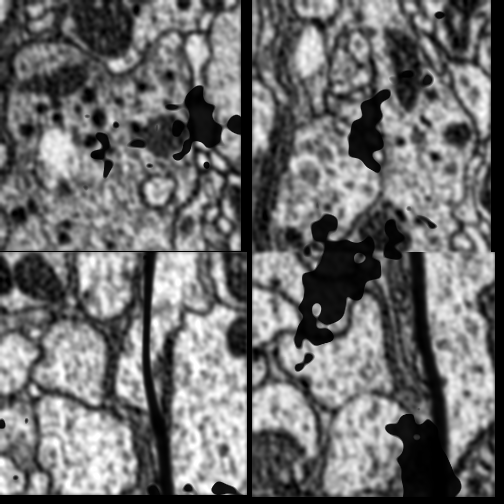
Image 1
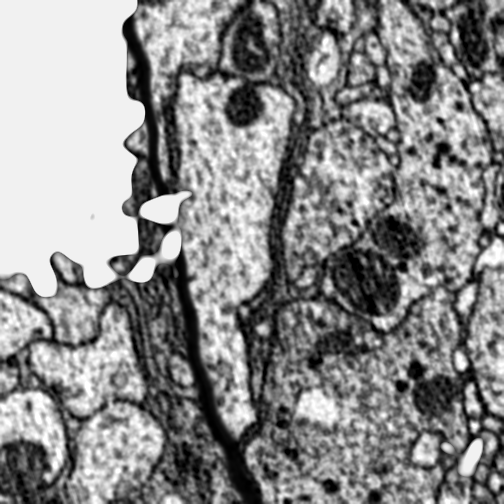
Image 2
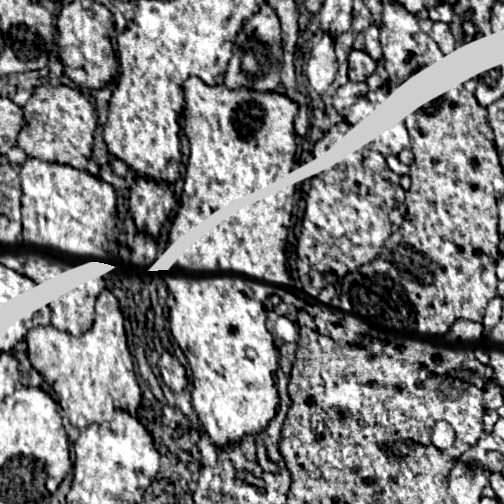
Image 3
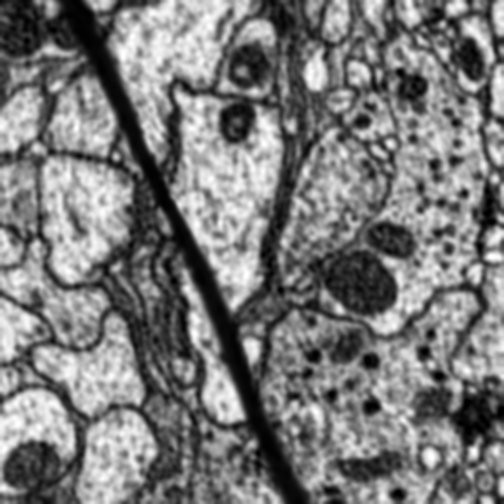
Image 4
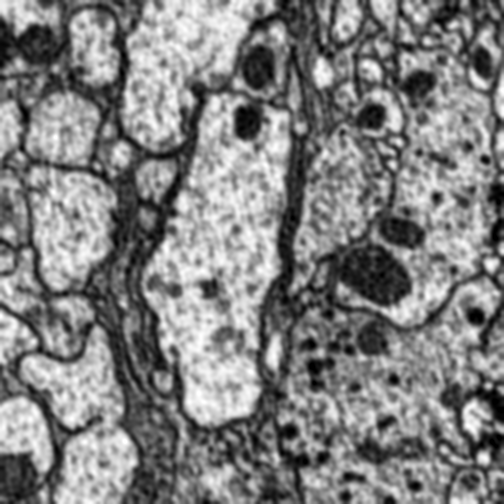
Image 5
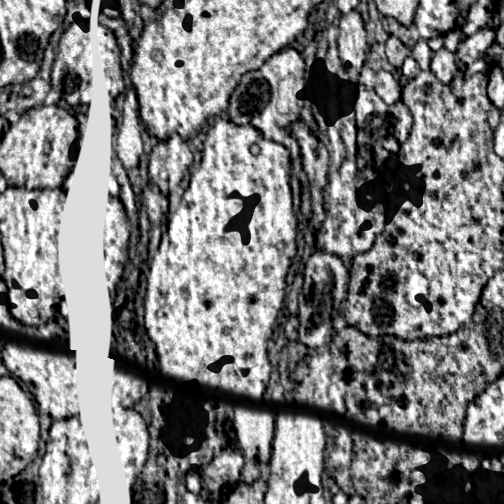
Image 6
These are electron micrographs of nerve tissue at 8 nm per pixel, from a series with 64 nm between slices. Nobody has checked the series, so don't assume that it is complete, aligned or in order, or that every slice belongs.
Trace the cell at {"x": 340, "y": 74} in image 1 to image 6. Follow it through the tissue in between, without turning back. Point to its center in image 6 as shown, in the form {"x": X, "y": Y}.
{"x": 386, "y": 87}

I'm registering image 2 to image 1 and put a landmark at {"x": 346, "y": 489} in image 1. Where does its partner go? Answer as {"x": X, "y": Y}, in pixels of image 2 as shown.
{"x": 95, "y": 494}

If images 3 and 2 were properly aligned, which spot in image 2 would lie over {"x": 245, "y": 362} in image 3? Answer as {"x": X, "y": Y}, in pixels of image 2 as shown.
{"x": 217, "y": 372}

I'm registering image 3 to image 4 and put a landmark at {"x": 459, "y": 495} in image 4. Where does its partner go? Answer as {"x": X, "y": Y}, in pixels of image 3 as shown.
{"x": 473, "y": 477}

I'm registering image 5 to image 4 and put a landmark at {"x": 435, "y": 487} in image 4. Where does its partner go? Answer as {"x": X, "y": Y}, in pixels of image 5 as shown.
{"x": 448, "y": 481}

